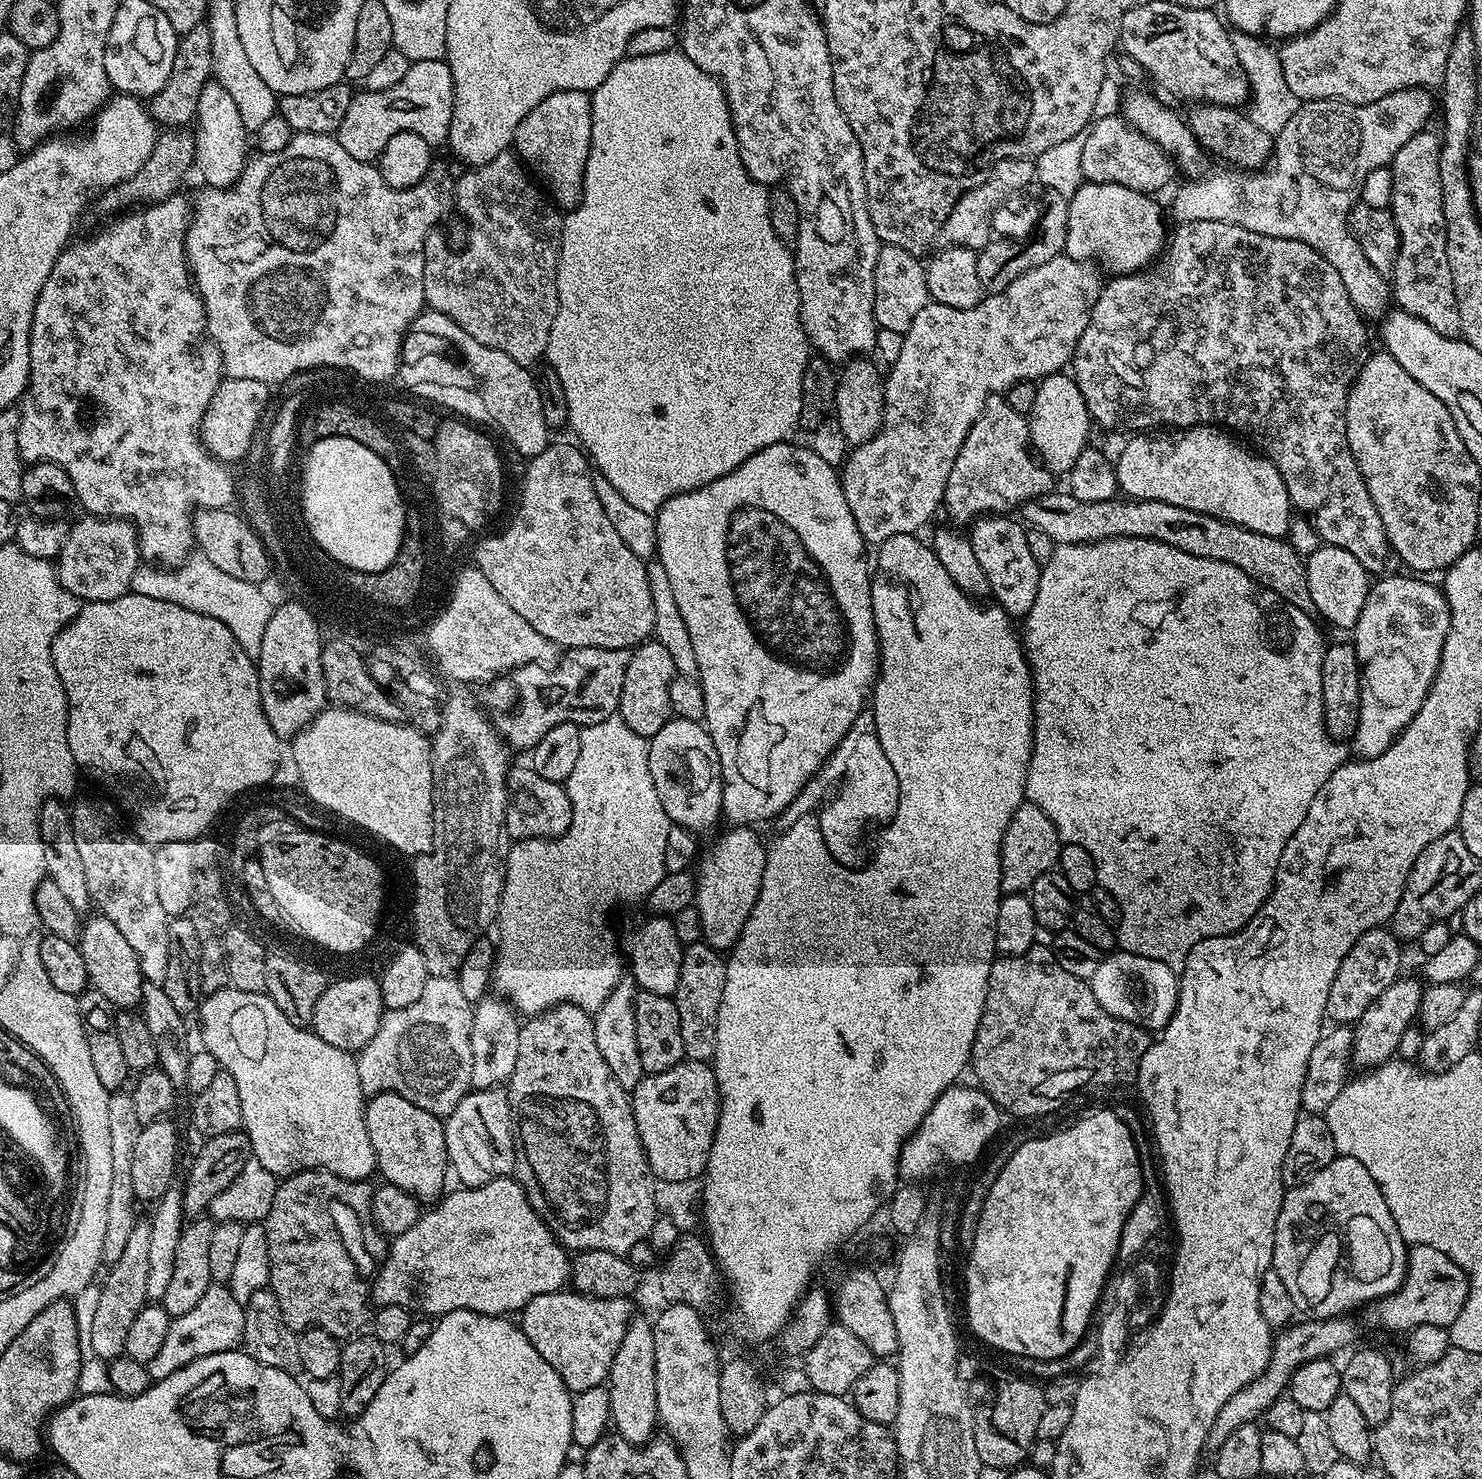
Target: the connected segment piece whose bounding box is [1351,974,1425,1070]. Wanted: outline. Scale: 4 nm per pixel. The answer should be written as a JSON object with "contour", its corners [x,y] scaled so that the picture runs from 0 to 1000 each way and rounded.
{"contour":[[[949,659],[945,659],[938,667],[935,667],[935,669],[933,669],[933,672],[927,675],[927,677],[924,677],[924,683],[922,683],[922,686],[919,686],[919,688],[915,690],[912,695],[913,723],[925,723],[943,713],[946,699],[954,692],[958,686],[962,666],[956,663]]]}

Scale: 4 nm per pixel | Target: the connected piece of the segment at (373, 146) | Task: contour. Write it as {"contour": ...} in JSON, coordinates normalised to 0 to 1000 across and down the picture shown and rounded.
{"contour":[[[302,40],[281,41],[274,47],[271,55],[263,58],[263,61],[241,62],[233,74],[233,80],[231,80],[231,85],[225,91],[236,107],[250,111],[256,109],[260,96],[263,96],[266,91],[282,91],[282,93],[287,93],[289,97],[299,98],[306,77],[306,53]]]}

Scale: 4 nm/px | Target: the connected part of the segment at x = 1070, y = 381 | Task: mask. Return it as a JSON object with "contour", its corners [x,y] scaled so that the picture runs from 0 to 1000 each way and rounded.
{"contour":[[[717,251],[705,254],[699,260],[698,275],[692,281],[694,297],[702,314],[711,320],[719,320],[725,315],[727,307],[734,302],[733,293],[738,287],[725,256]]]}

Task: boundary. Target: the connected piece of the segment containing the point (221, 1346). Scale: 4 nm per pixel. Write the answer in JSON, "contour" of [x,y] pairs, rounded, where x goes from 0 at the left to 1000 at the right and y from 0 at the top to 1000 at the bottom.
{"contour":[[[144,867],[136,875],[136,878],[131,883],[131,886],[122,890],[116,890],[115,899],[112,899],[112,905],[107,913],[105,918],[99,923],[101,934],[115,932],[117,926],[131,921],[134,918],[139,918],[142,915],[159,914],[165,908],[165,882],[158,878],[158,875],[150,867]]]}

